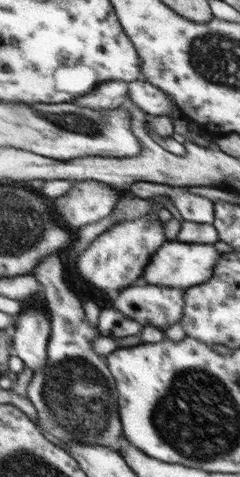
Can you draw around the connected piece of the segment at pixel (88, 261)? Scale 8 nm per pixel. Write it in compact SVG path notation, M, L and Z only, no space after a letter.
M144 215L137 220L114 224L113 228L97 236L79 255L75 268L78 268L81 277L91 286L105 290L106 294L113 297L123 288L140 282L149 258L166 241L163 223L150 218L149 215Z

